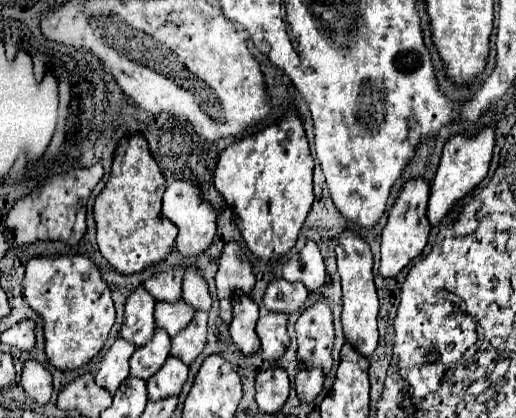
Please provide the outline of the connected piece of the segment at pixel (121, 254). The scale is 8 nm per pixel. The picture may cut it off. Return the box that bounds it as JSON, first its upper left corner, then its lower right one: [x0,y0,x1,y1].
[96,134,176,274]

